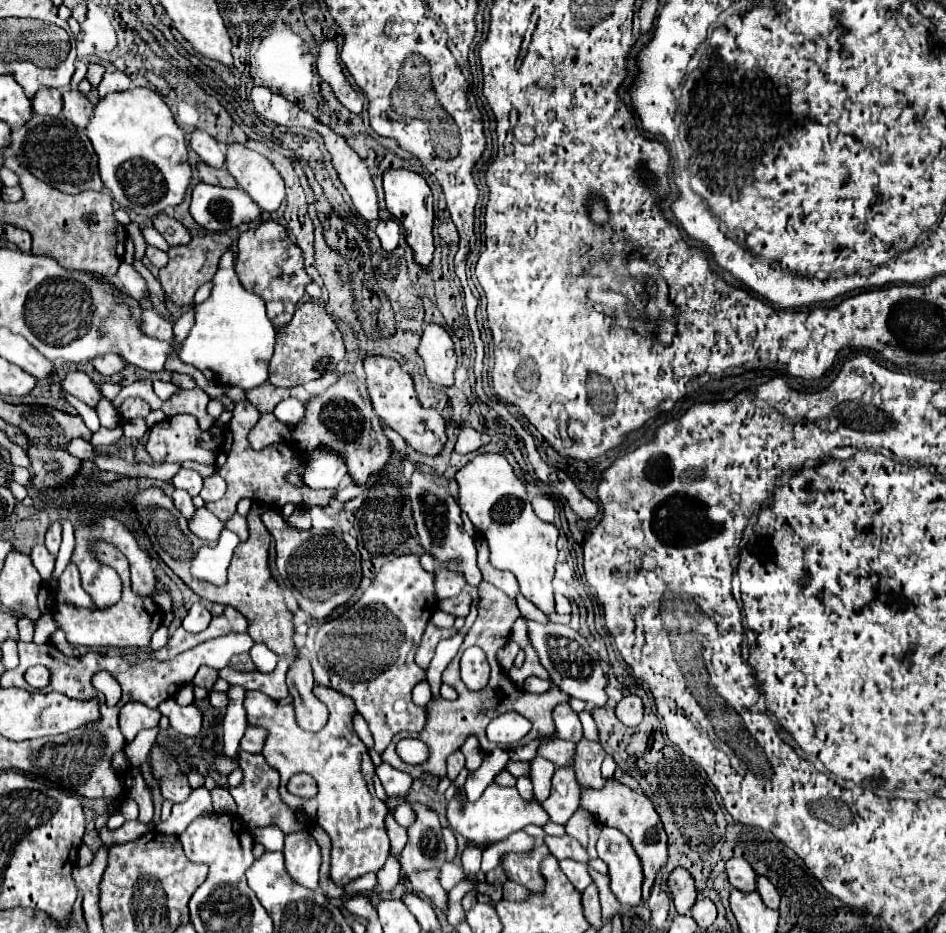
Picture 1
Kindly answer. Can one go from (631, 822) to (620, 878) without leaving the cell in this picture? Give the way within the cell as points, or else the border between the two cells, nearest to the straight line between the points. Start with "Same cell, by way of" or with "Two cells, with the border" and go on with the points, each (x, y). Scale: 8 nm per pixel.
Two cells, with the border (602, 827), (621, 830), (623, 834), (629, 837), (635, 852), (639, 855), (644, 872), (642, 901)

